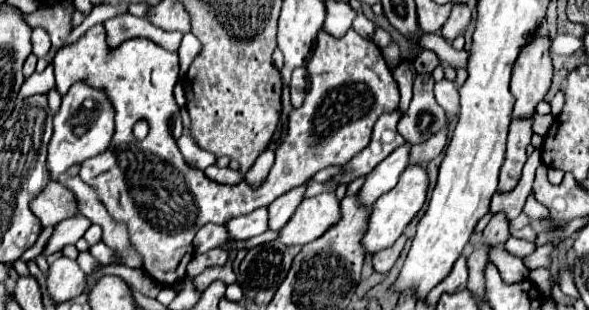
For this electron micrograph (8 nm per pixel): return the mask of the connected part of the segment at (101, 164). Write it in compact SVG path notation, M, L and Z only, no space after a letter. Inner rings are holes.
M94 25L76 43L60 49L54 57L56 89L60 91L60 95L64 95L74 81L84 79L90 85L104 87L108 91L108 97L112 99L112 105L116 109L116 133L114 133L110 147L104 153L100 153L98 157L86 159L82 163L80 179L98 191L100 201L106 205L110 217L128 227L132 249L138 251L138 255L142 257L142 269L160 285L176 285L184 281L186 265L190 263L194 255L192 239L196 237L198 229L202 229L206 223L226 225L228 219L232 217L252 213L258 207L268 207L274 199L278 199L286 191L310 181L312 175L318 173L320 169L330 167L330 165L348 163L352 155L358 155L368 145L376 119L382 113L396 111L398 101L400 101L398 83L388 63L384 61L380 47L376 47L374 41L360 37L354 29L350 29L342 39L336 39L328 35L326 31L320 31L316 39L316 49L306 65L308 75L310 75L310 93L306 95L304 105L290 113L288 133L282 139L280 147L276 149L276 161L274 161L274 167L270 169L266 183L258 189L252 189L246 181L238 185L222 185L222 183L208 179L200 169L190 167L184 161L176 145L176 139L172 135L170 121L172 121L172 115L180 111L174 99L174 85L178 81L178 55L164 51L164 47L156 45L150 39L142 39L142 37L128 39L116 49L108 49L104 47L104 43L106 43L104 27ZM138 119L146 119L150 125L150 131L146 139L142 141L138 141L132 135L132 125Z

